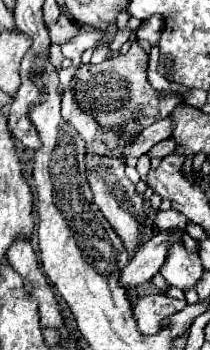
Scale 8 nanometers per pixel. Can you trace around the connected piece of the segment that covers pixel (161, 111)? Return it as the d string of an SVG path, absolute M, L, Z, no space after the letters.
M136 40L130 50L118 58L102 64L80 64L74 74L74 98L78 108L88 112L102 130L116 130L120 134L140 132L156 120L166 118L176 104L176 98L160 98L146 78L148 54Z

